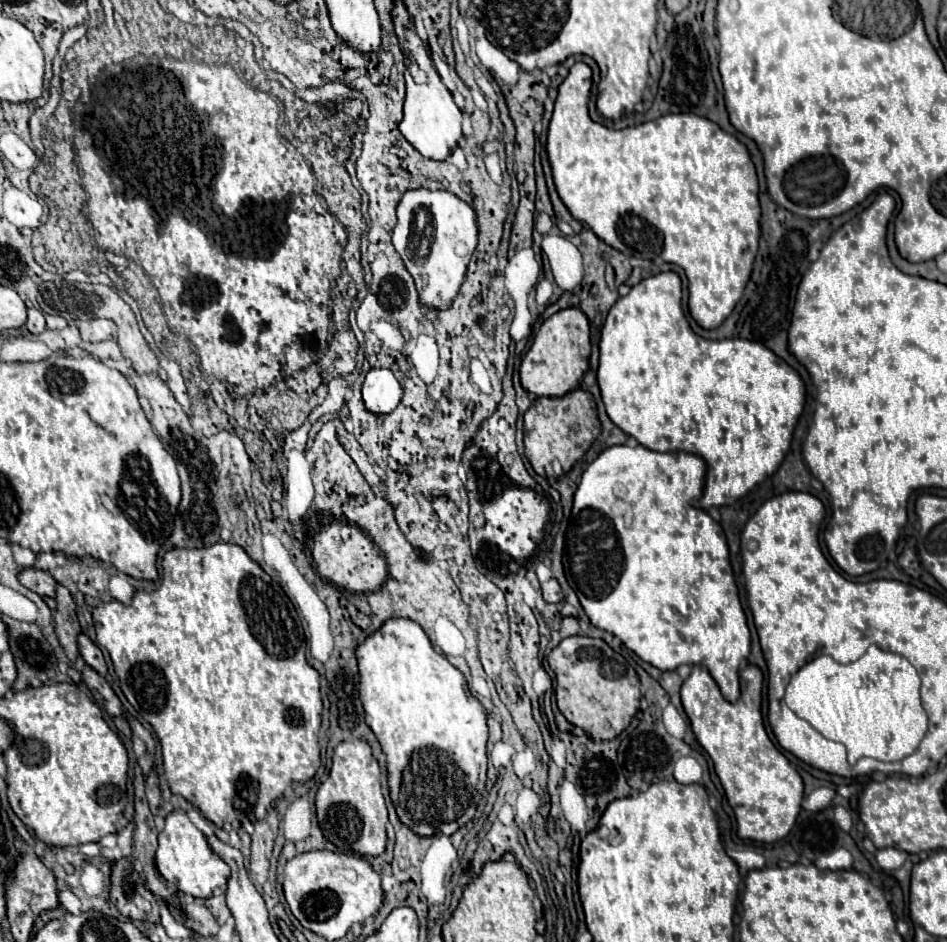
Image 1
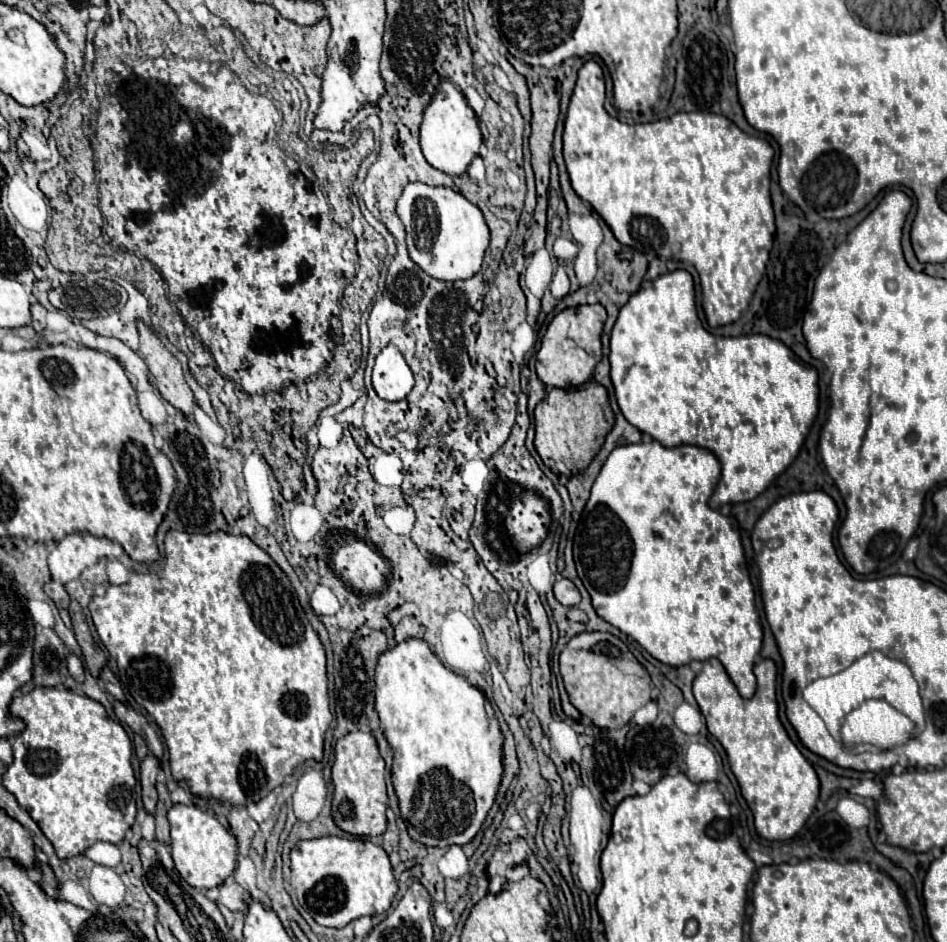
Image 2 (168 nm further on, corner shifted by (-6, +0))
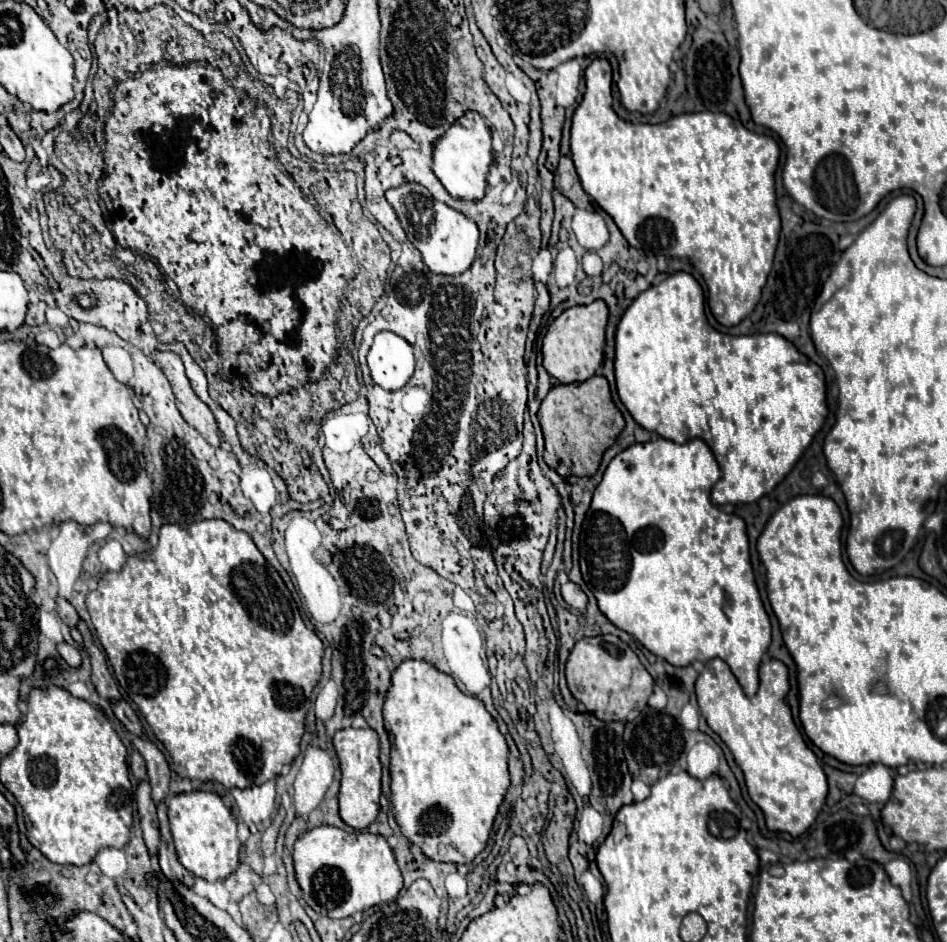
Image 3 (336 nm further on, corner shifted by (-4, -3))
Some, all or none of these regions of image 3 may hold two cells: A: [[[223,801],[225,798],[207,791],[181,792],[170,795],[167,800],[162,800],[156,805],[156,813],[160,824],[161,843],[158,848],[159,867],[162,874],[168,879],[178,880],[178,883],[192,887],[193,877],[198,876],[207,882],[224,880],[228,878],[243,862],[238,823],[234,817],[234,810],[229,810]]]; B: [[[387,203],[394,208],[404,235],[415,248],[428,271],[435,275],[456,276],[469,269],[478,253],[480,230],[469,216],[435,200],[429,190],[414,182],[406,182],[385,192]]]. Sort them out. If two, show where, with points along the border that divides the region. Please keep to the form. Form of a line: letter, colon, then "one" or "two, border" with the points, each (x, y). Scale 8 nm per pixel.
A: two, border (167, 800), (165, 802), (167, 821), (176, 858), (192, 875)
B: one

